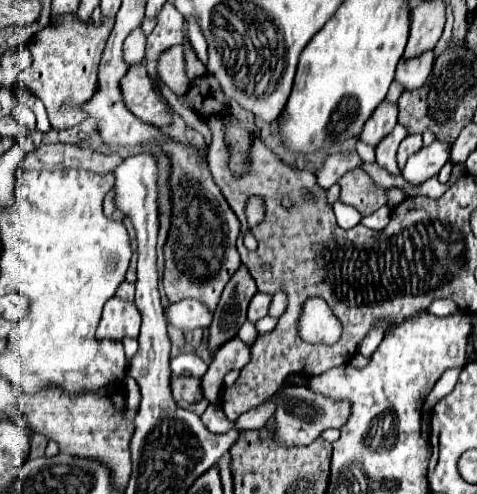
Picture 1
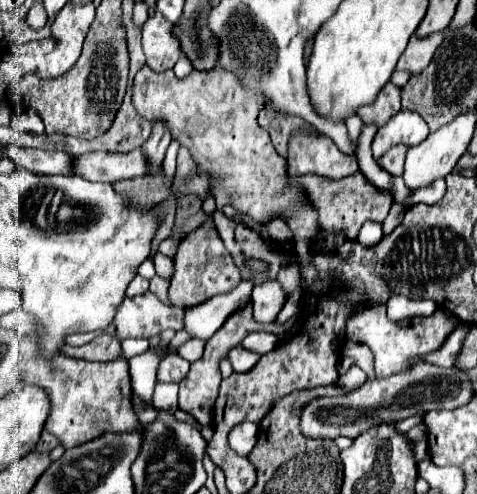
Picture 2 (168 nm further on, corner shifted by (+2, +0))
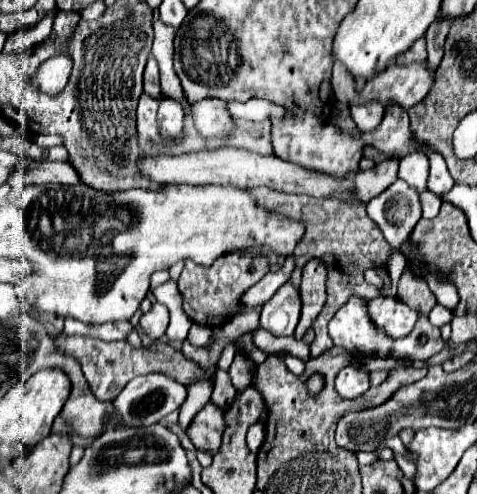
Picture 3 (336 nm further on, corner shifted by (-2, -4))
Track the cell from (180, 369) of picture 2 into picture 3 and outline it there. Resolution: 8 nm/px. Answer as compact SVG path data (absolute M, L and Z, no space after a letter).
M150 373L144 377L132 379L122 393L114 399L114 413L118 417L118 427L148 427L152 423L158 423L162 417L172 413L174 409L180 409L180 405L186 399L186 389L178 381L168 381L162 373Z

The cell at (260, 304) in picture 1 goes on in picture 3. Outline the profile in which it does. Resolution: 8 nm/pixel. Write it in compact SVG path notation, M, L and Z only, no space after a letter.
M292 283L282 285L270 301L264 303L260 315L260 327L274 337L290 337L300 319L300 293Z

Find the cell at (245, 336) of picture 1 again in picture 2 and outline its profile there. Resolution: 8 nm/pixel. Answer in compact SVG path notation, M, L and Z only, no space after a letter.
M254 331L254 333L248 333L248 337L244 337L242 341L242 347L258 353L258 355L264 355L268 353L272 347L276 347L278 343L278 337L274 333L268 333L268 331Z

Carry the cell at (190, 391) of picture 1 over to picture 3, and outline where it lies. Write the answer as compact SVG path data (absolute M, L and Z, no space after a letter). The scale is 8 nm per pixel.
M208 403L188 427L188 437L192 439L196 449L216 455L216 451L222 445L224 429L226 429L224 413L214 403Z

